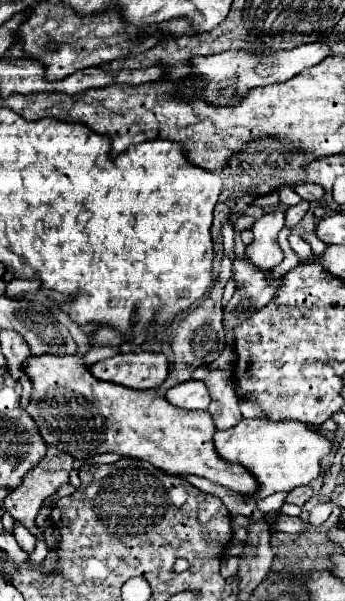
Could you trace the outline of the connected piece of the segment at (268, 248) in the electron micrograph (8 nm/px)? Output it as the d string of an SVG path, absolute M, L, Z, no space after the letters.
M276 209L272 213L266 213L260 219L256 219L256 223L252 227L254 243L246 247L246 255L254 265L268 269L268 267L276 267L282 263L284 255L282 255L280 245L276 243L276 237L282 227L284 227L282 209Z

